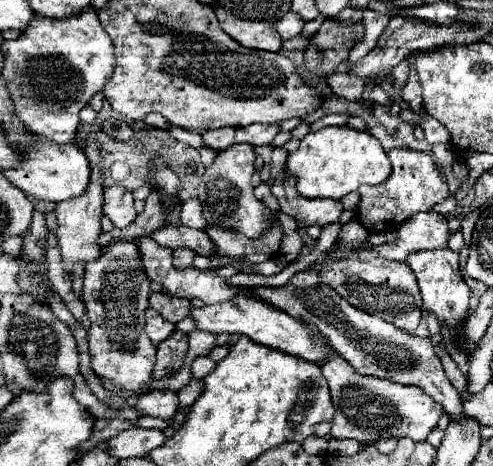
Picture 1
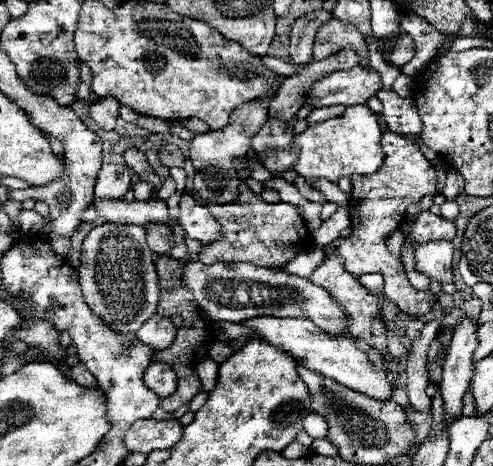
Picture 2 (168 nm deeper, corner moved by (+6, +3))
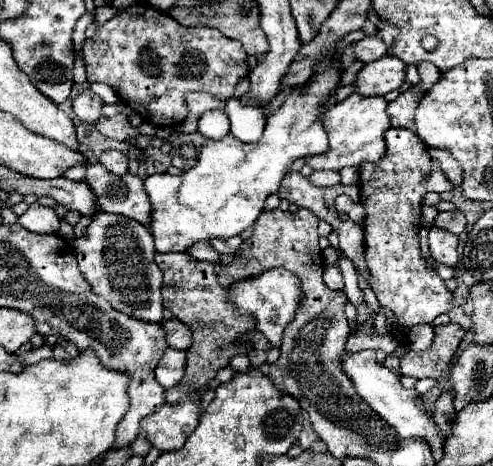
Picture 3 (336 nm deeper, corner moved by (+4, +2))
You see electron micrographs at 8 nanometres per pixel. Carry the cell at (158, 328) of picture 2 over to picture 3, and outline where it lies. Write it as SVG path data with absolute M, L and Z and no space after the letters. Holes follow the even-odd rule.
M166 319L166 321L162 321L162 329L166 331L168 347L182 349L182 351L190 347L190 343L192 343L192 331L182 321L178 321L178 319Z

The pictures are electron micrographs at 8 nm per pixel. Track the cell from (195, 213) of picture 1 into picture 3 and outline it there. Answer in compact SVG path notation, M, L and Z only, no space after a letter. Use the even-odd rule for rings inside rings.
M236 235L236 237L230 237L228 241L208 241L218 253L234 253L238 247L240 247L240 243L242 243L242 239Z

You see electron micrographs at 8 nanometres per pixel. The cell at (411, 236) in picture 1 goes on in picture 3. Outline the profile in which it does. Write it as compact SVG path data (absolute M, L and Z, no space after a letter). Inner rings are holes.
M452 211L452 213L438 213L434 219L434 225L440 229L446 229L454 235L460 235L464 231L464 215L460 211Z

